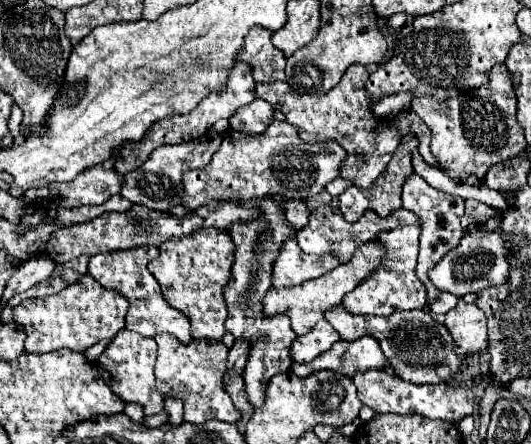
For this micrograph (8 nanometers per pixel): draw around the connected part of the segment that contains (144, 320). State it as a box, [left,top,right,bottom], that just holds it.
[89,245,191,343]

